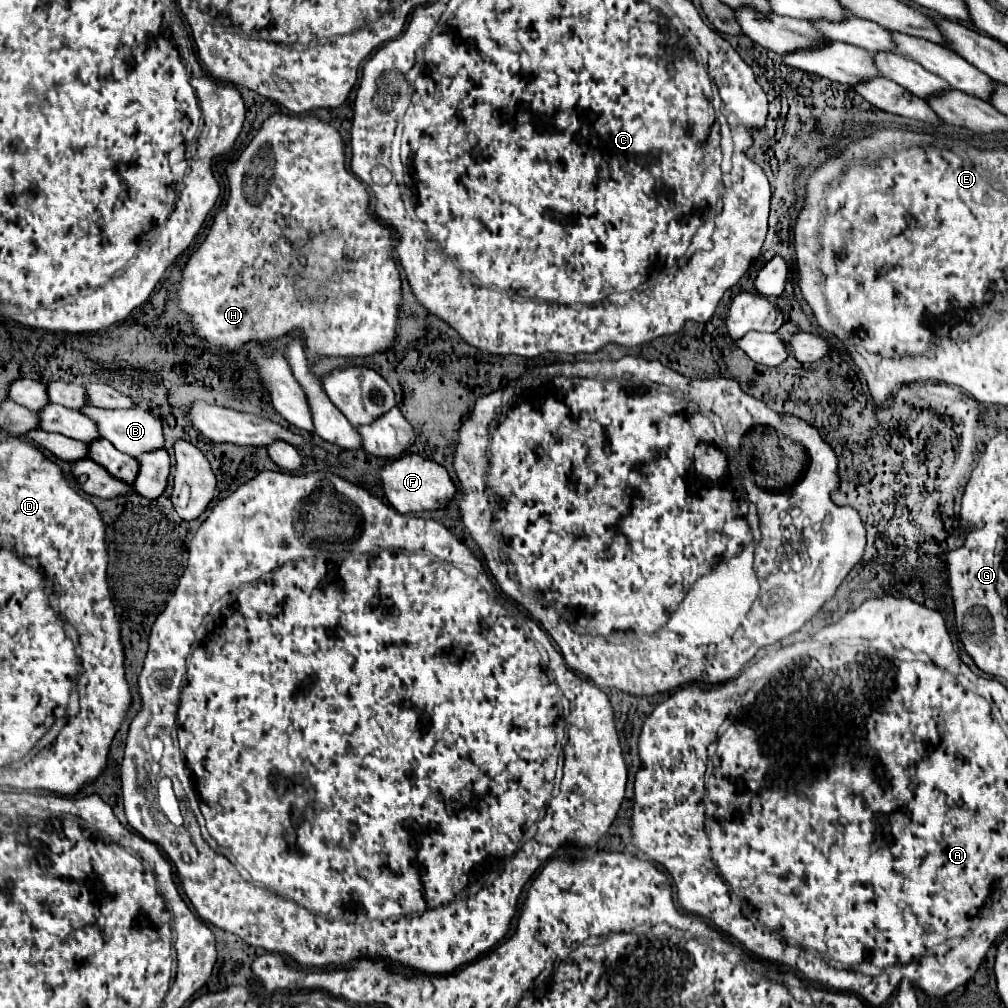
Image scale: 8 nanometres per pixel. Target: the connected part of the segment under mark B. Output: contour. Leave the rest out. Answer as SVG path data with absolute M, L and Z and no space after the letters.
M84 407L82 409L84 415L88 415L90 419L96 421L100 435L104 439L108 439L118 451L128 453L132 457L140 457L142 453L148 453L150 449L164 449L164 433L162 433L162 421L156 419L152 413L136 407L136 409L118 409L118 411L110 411L110 409L100 409L100 407Z

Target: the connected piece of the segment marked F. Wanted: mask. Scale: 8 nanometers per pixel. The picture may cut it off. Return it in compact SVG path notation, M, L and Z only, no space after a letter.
M404 455L400 459L388 461L380 469L380 479L386 491L386 499L398 513L420 513L420 511L434 511L446 509L448 503L456 495L456 485L452 483L448 471L420 455Z

